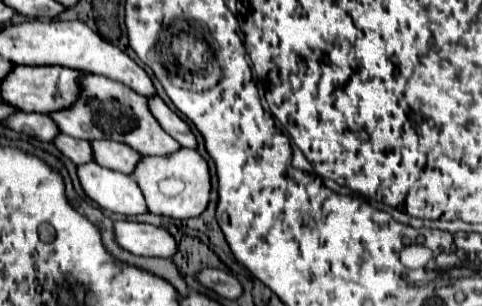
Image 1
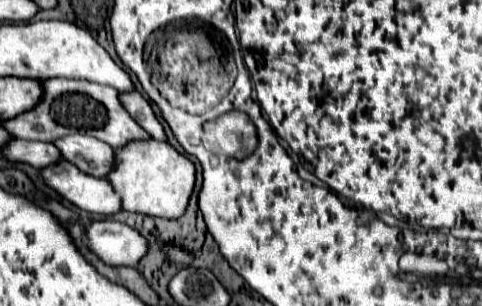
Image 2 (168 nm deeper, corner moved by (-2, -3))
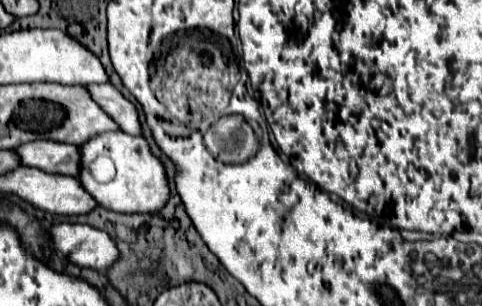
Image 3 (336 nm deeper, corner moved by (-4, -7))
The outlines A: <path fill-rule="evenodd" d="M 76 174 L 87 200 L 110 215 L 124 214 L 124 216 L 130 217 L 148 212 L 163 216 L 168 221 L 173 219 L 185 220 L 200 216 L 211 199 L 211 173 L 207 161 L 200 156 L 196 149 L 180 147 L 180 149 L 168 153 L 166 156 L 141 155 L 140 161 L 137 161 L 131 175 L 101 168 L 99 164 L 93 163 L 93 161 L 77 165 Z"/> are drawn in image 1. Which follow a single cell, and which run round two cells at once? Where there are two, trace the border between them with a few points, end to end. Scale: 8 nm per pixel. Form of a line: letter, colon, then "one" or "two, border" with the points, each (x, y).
A: two, border (131, 175), (130, 177), (139, 188), (144, 206), (148, 211)

